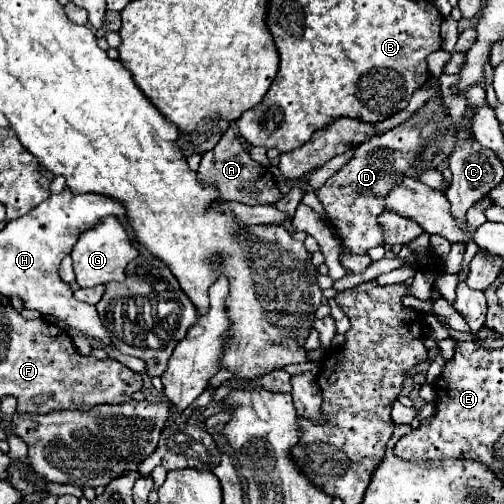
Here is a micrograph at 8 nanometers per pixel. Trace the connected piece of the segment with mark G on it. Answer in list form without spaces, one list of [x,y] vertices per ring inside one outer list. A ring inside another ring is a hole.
[[[111,216],[111,218],[103,220],[101,224],[97,224],[95,228],[89,228],[87,232],[83,232],[83,236],[73,246],[71,258],[73,258],[73,270],[77,276],[77,284],[81,288],[93,288],[93,286],[107,284],[113,280],[123,282],[127,264],[131,260],[135,260],[137,256],[139,256],[139,252],[133,246],[125,226],[119,222],[119,218]]]

